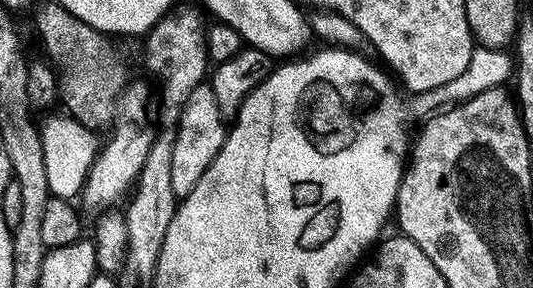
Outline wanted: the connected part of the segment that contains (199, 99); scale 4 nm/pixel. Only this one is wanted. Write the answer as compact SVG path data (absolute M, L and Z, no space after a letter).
M202 83L195 87L195 91L191 91L181 110L175 132L177 138L171 151L171 187L180 199L193 190L195 183L199 183L199 175L207 171L207 167L219 155L219 147L223 147L225 142L227 121L215 99L212 84Z

